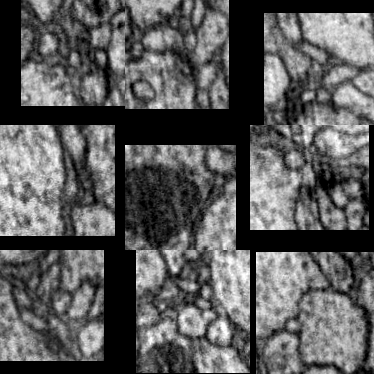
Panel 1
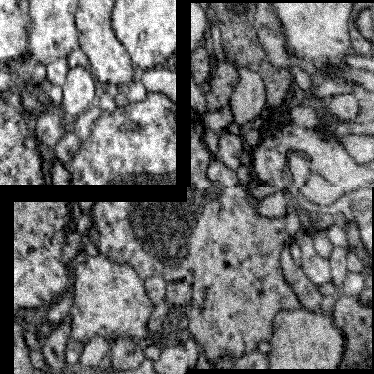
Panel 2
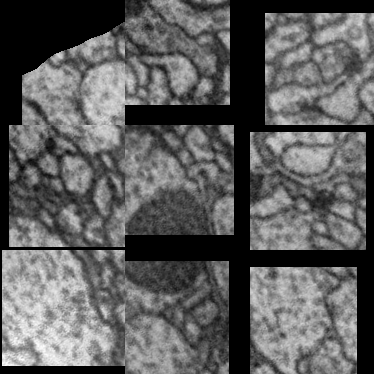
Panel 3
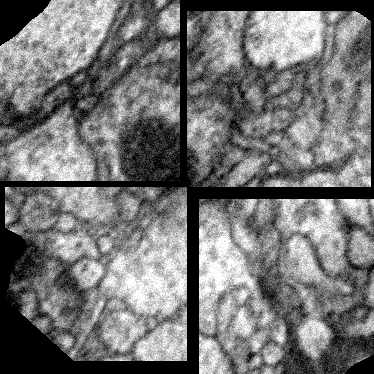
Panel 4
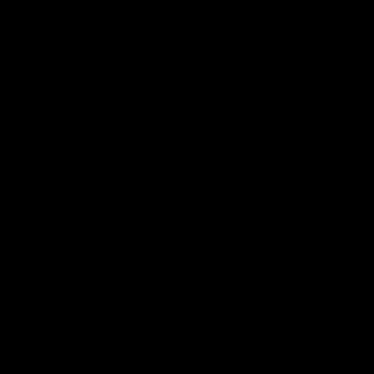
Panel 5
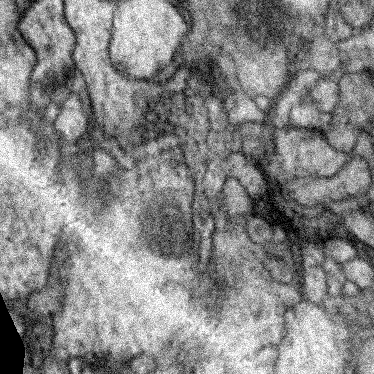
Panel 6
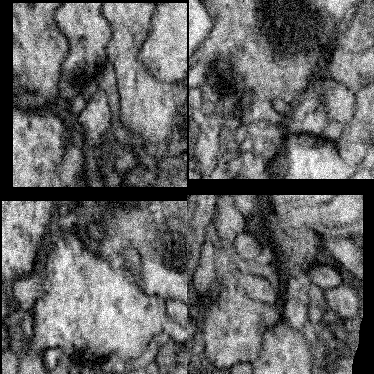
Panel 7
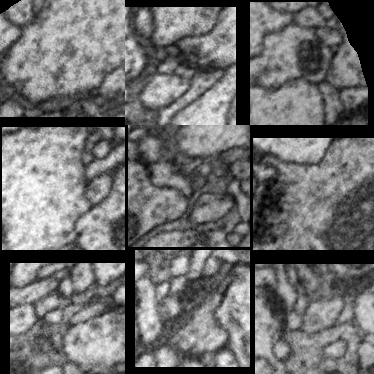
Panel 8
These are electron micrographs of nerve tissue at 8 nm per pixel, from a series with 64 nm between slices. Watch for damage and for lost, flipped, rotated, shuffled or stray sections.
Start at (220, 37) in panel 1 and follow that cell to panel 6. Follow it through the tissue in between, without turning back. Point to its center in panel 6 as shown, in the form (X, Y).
(198, 127)

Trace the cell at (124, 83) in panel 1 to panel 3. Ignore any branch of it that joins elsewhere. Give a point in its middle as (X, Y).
(103, 198)

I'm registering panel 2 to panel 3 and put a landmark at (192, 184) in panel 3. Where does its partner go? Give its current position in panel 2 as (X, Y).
(204, 186)

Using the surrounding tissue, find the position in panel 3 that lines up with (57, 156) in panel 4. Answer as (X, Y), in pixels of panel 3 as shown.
(139, 350)

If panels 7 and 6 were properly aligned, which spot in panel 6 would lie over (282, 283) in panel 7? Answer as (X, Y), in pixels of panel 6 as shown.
(297, 261)

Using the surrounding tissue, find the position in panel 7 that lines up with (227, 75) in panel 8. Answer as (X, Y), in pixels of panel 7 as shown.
(115, 59)

